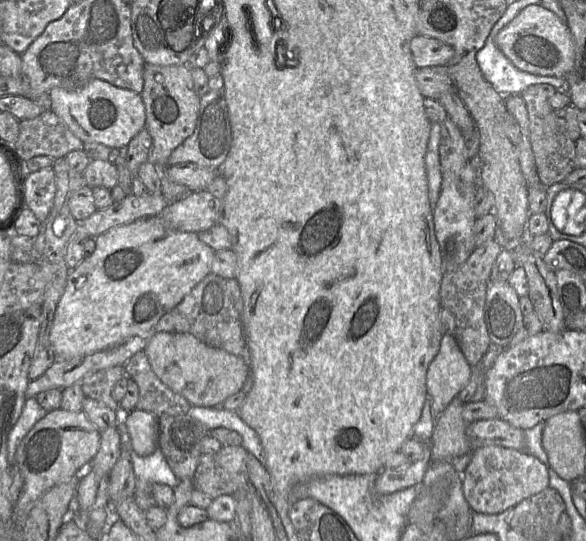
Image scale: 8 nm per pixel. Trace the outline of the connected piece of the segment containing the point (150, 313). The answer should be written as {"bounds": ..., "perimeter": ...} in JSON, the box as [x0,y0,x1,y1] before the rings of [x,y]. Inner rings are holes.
{"bounds":[50,216,215,361],"perimeter":[[[156,216],[146,217],[130,224],[113,227],[97,236],[95,240],[96,247],[92,255],[84,258],[77,267],[71,269],[70,274],[68,275],[65,291],[58,302],[50,332],[50,342],[55,355],[55,361],[66,361],[91,355],[109,349],[134,336],[151,337],[154,327],[160,318],[176,307],[198,283],[211,273],[215,255],[215,250],[202,242],[196,232],[170,229],[161,223],[161,220]]]}

